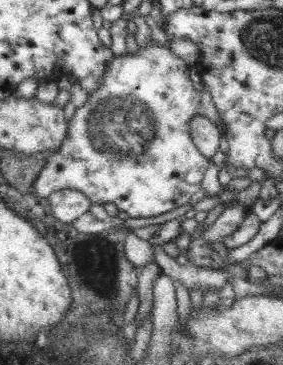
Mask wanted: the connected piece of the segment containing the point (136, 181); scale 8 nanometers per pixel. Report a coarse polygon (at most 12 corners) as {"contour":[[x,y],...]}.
{"contour":[[154,40],[106,65],[33,195],[129,218],[210,164],[189,66]]}

